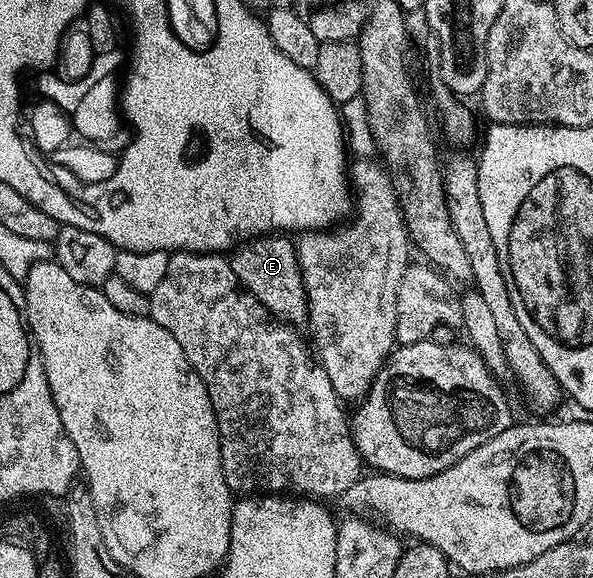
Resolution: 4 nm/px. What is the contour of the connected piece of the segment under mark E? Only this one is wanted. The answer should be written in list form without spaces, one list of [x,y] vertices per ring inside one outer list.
[[[267,235],[264,237],[251,237],[250,240],[242,242],[229,254],[228,260],[232,271],[238,276],[238,283],[243,289],[250,292],[258,302],[270,313],[272,317],[278,318],[283,323],[298,327],[308,317],[308,303],[306,302],[306,288],[298,262],[298,252],[293,240],[289,241],[286,235]]]

